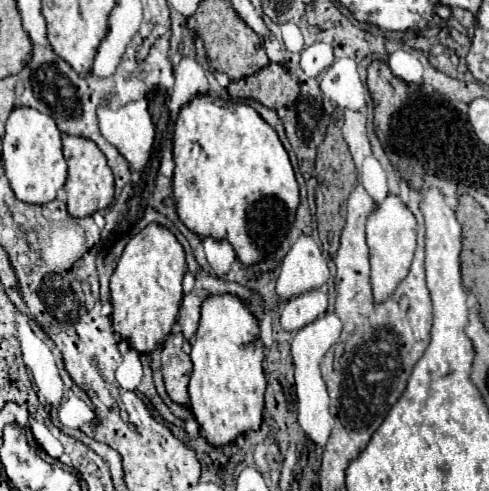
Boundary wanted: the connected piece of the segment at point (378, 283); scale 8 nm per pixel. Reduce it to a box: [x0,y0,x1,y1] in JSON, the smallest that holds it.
[366,196,416,304]

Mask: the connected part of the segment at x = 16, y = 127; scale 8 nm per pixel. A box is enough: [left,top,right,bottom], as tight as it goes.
[2,108,66,206]

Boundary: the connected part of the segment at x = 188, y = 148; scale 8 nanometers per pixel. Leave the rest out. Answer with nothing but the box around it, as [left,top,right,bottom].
[174,96,298,266]

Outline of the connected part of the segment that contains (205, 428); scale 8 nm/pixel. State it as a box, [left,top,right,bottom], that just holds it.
[188,294,266,448]

